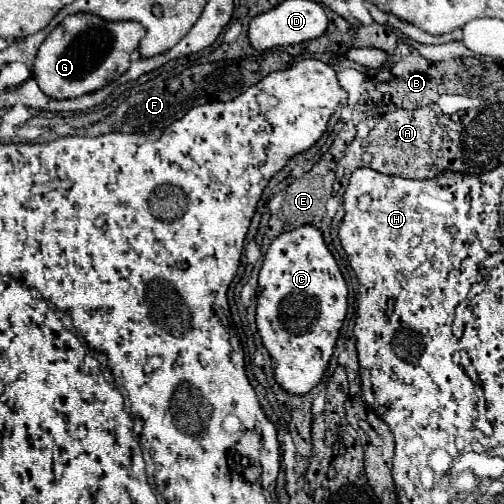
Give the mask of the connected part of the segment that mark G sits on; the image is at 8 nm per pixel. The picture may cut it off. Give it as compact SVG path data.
M72 14L42 42L34 62L34 78L40 90L56 100L94 92L116 80L118 72L124 74L128 70L130 54L138 48L144 34L144 26L136 20L108 22L94 14Z

